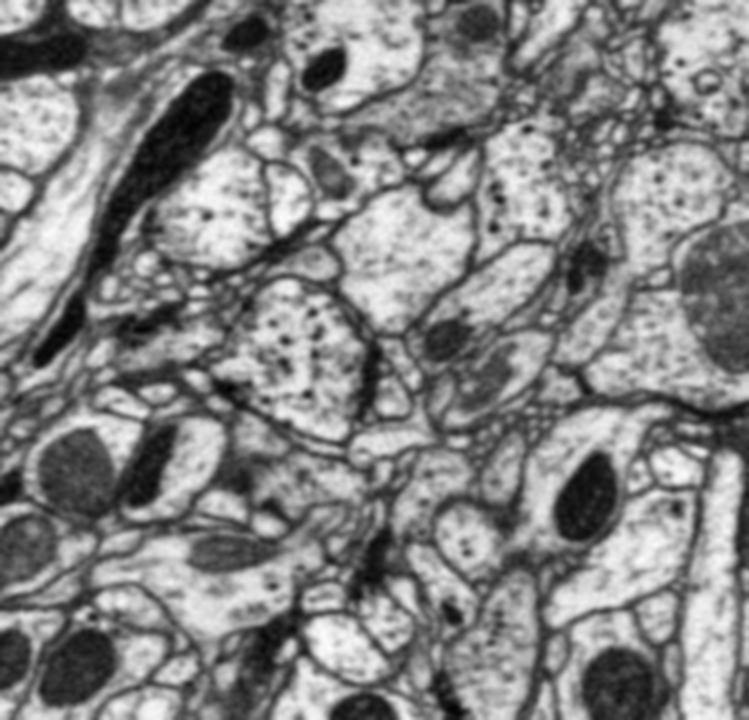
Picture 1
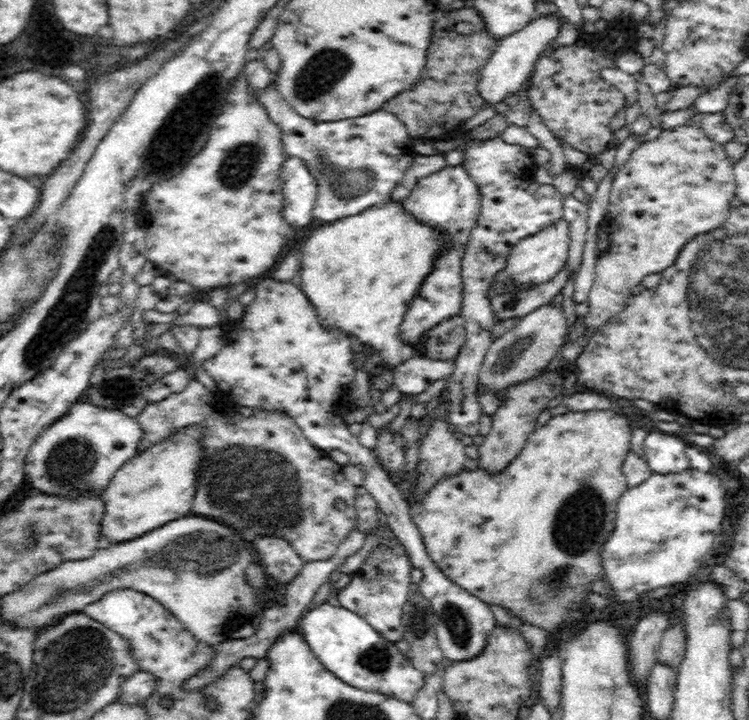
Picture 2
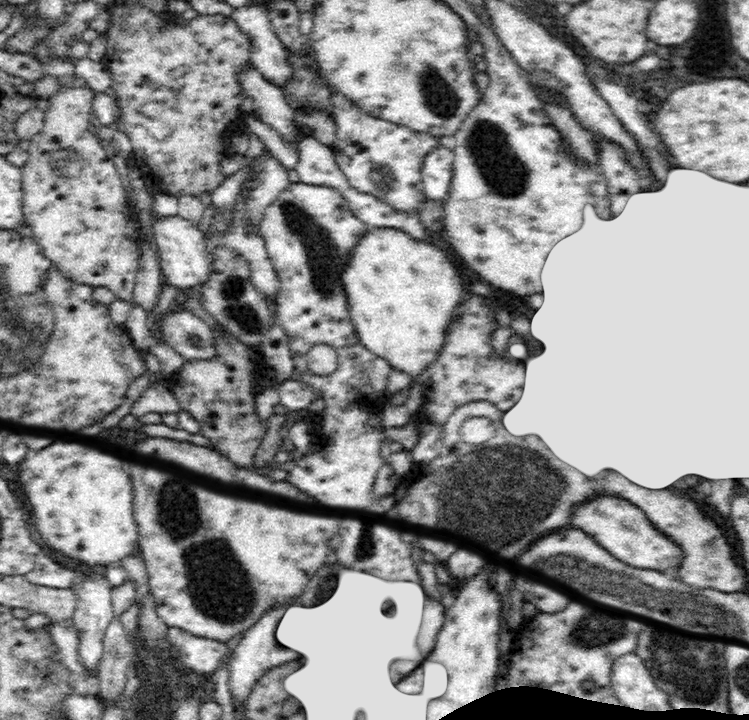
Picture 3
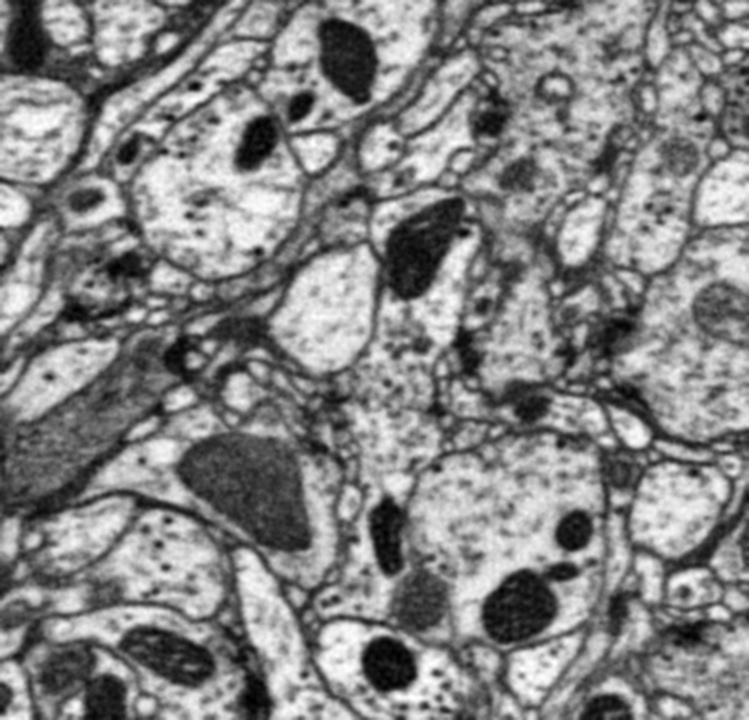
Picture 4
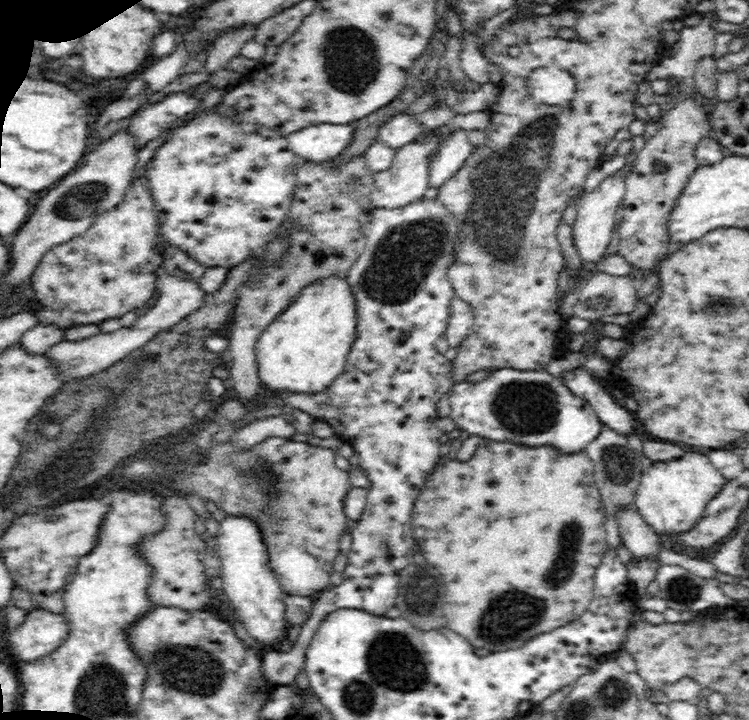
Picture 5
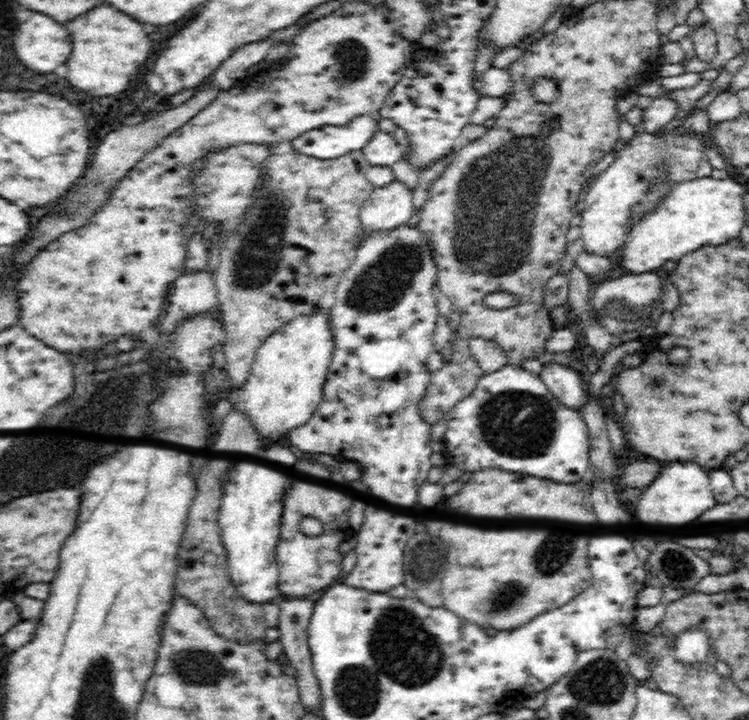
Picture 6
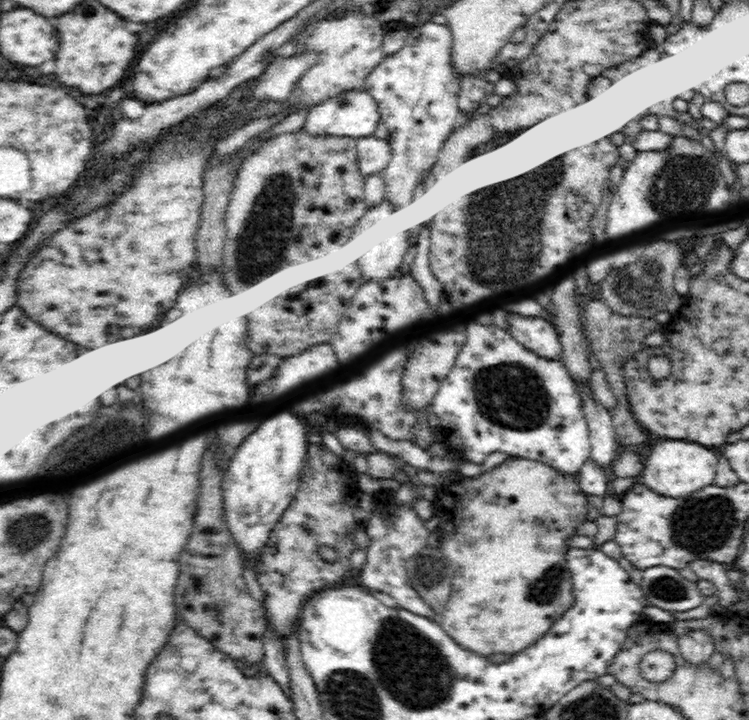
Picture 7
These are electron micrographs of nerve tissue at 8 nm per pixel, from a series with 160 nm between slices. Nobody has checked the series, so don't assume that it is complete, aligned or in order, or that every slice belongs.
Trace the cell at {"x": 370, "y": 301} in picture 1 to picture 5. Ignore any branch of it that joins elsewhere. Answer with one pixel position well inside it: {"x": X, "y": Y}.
{"x": 305, "y": 348}

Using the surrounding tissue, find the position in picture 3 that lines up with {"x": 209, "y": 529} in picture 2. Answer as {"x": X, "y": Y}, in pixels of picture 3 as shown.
{"x": 533, "y": 547}

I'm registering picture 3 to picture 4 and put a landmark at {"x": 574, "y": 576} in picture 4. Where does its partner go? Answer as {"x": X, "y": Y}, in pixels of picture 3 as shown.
{"x": 179, "y": 561}

